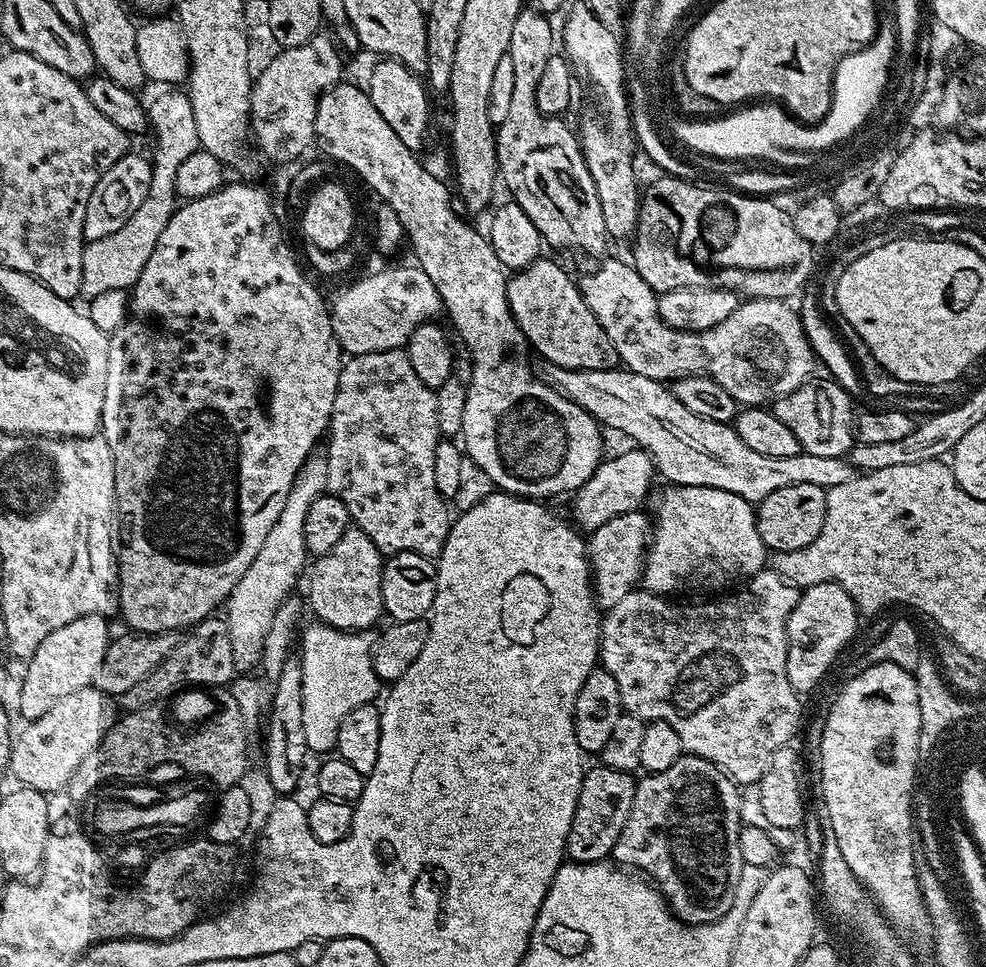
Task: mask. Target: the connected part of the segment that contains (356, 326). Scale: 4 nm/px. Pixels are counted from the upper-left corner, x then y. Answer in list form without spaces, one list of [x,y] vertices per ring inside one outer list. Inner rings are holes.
[[[409,262],[354,281],[344,292],[344,304],[333,303],[330,311],[337,342],[349,357],[354,357],[391,348],[403,349],[418,325],[441,315],[442,305],[426,270]]]

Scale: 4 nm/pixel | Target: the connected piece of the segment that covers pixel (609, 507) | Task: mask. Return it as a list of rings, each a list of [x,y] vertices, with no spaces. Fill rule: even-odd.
[[[635,446],[629,448],[629,452],[620,452],[617,456],[609,455],[601,460],[594,474],[590,474],[588,481],[574,493],[573,500],[576,501],[572,504],[570,520],[577,529],[588,534],[594,533],[598,530],[598,526],[606,526],[610,518],[618,518],[618,514],[637,511],[643,505],[640,503],[644,499],[644,503],[649,499],[653,491],[654,465],[652,459],[648,457],[648,453],[643,448]]]

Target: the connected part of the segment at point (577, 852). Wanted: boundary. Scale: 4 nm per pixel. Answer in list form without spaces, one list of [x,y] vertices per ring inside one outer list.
[[[603,766],[595,767],[589,767],[585,771],[582,786],[578,790],[578,806],[570,822],[566,856],[573,864],[598,864],[607,861],[614,850],[614,842],[618,842],[618,834],[622,834],[622,826],[626,826],[626,818],[630,818],[630,806],[634,806],[637,777],[631,772],[610,770]]]

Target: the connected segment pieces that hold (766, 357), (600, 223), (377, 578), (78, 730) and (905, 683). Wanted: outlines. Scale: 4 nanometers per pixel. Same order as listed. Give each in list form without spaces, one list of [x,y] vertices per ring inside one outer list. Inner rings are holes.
[[[605,259],[601,268],[593,270],[589,276],[579,277],[580,293],[586,306],[598,318],[598,326],[606,330],[614,350],[620,356],[620,364],[634,374],[646,374],[661,382],[673,382],[683,376],[707,376],[726,390],[726,394],[736,400],[740,406],[768,406],[773,400],[782,398],[798,386],[808,383],[813,375],[814,353],[804,333],[804,326],[795,307],[782,300],[745,299],[726,318],[710,330],[701,332],[683,332],[668,328],[660,317],[658,294],[638,274],[631,263]]]
[[[526,6],[518,14],[514,22],[514,30],[510,34],[510,46],[507,56],[514,69],[514,90],[506,118],[496,128],[496,166],[499,179],[508,187],[511,199],[538,226],[540,236],[545,245],[552,248],[573,248],[576,252],[585,252],[588,256],[605,255],[604,240],[608,236],[606,218],[602,218],[602,206],[598,202],[598,190],[594,186],[594,178],[590,178],[590,170],[584,161],[584,151],[580,148],[577,133],[558,116],[547,116],[538,110],[538,82],[544,73],[546,62],[554,54],[558,44],[558,36],[552,32],[552,24],[547,15],[535,6]]]
[[[350,526],[334,545],[330,554],[315,557],[312,573],[308,576],[306,604],[317,621],[343,632],[362,632],[371,629],[372,623],[384,612],[382,602],[382,570],[385,557],[362,534],[362,530]]]
[[[96,688],[74,690],[74,694],[62,698],[55,706],[46,710],[42,718],[27,721],[23,725],[20,736],[12,742],[10,772],[16,775],[21,785],[33,788],[45,794],[53,794],[67,789],[74,770],[102,742],[102,738],[116,725],[118,704],[111,696]]]
[[[869,664],[861,667],[861,672],[841,690],[824,720],[824,729],[820,732],[820,792],[824,795],[824,808],[828,811],[830,834],[836,840],[850,870],[859,878],[860,883],[876,901],[877,907],[883,913],[887,923],[897,933],[908,936],[920,936],[929,931],[927,906],[924,904],[923,890],[920,889],[918,863],[912,853],[912,834],[914,838],[914,807],[913,791],[916,788],[916,763],[918,762],[920,712],[918,686],[915,684],[913,673],[907,672],[902,666],[893,664]]]

